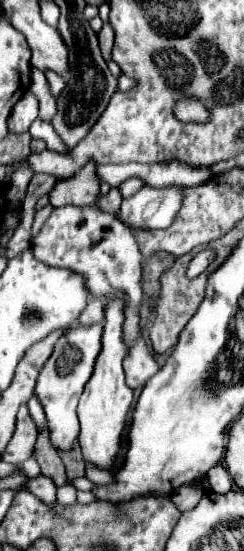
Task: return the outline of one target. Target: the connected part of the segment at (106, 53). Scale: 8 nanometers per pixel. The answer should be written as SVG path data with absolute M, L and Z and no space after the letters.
M103 24L99 32L99 44L105 60L111 60L111 48L113 48L113 28L109 24Z

